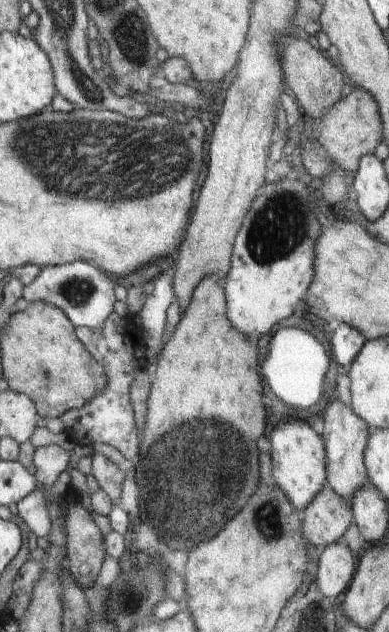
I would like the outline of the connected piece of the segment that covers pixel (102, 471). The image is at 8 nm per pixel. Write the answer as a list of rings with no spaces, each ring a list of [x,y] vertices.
[[[94,453],[92,456],[92,475],[96,478],[100,489],[110,496],[112,505],[116,505],[125,481],[124,472],[106,456]]]

